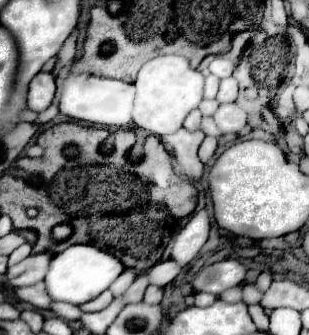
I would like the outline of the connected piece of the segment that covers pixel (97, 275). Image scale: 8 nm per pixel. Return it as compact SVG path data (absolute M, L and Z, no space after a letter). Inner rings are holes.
M75 244L69 246L67 250L59 252L49 266L49 272L45 276L47 290L51 298L57 302L69 302L69 304L85 304L93 298L97 298L101 292L105 292L115 278L125 270L125 266L111 254L91 246L91 244Z

